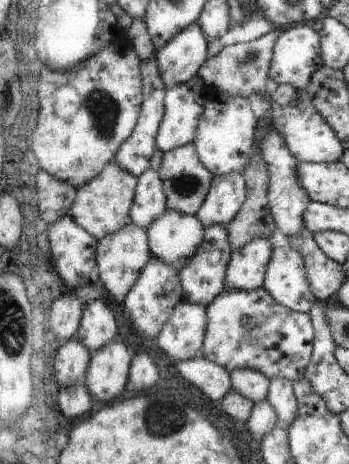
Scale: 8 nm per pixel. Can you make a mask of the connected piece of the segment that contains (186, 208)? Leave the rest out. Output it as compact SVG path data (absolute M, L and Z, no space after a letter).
M193 143L169 150L162 155L158 170L159 179L163 182L168 211L195 215L202 208L204 199L211 187L213 174L200 162Z

